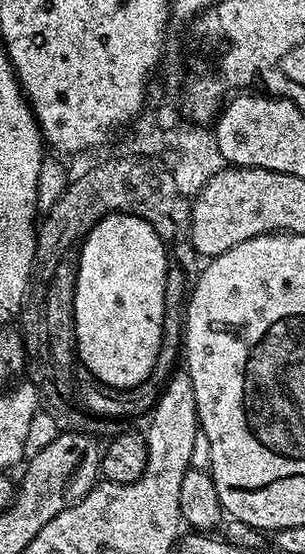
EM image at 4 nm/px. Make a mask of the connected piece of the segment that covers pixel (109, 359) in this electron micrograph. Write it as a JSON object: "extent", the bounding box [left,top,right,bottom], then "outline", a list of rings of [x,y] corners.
{"extent":[73,212,167,388],"outline":[[[110,212],[107,218],[103,218],[95,226],[95,230],[91,230],[89,244],[83,246],[85,248],[85,253],[83,253],[85,260],[81,260],[81,288],[77,288],[77,313],[73,315],[76,355],[79,357],[80,363],[81,360],[85,363],[85,368],[89,371],[86,373],[98,384],[106,388],[133,388],[149,377],[155,366],[155,358],[159,354],[161,335],[163,334],[163,310],[165,309],[165,277],[167,275],[165,256],[167,260],[167,245],[165,241],[159,238],[159,234],[155,234],[155,230],[150,224],[143,222],[143,218],[129,216],[126,212]]]}

